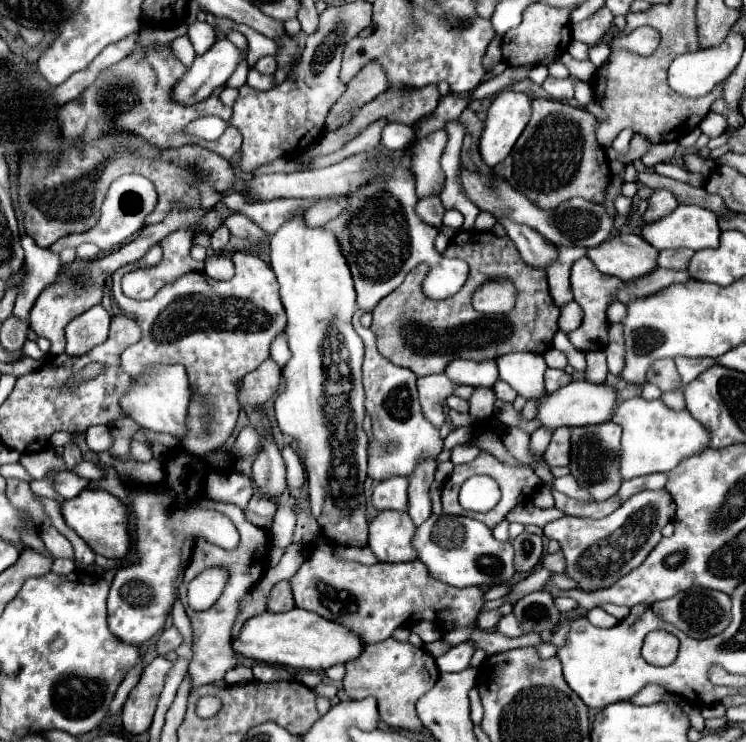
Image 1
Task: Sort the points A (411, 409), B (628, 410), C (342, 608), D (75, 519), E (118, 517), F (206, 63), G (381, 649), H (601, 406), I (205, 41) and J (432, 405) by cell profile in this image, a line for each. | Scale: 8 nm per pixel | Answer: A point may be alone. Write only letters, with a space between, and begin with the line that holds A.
A
B
C
D E
F
G
H
I
J

